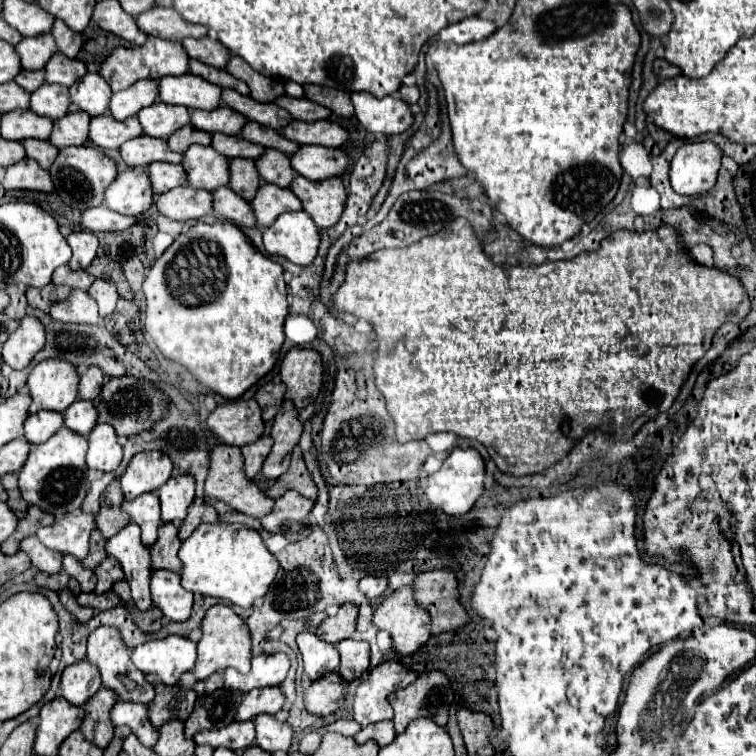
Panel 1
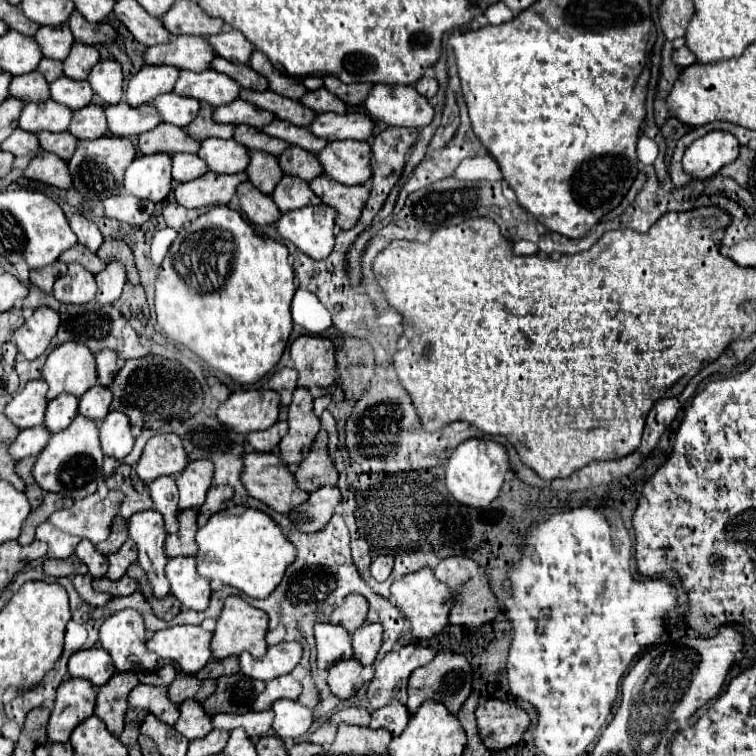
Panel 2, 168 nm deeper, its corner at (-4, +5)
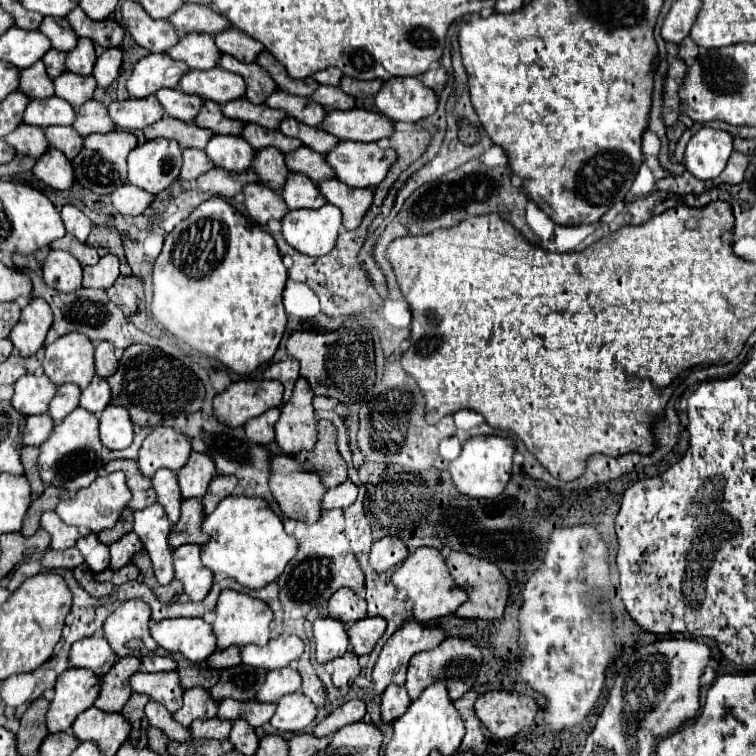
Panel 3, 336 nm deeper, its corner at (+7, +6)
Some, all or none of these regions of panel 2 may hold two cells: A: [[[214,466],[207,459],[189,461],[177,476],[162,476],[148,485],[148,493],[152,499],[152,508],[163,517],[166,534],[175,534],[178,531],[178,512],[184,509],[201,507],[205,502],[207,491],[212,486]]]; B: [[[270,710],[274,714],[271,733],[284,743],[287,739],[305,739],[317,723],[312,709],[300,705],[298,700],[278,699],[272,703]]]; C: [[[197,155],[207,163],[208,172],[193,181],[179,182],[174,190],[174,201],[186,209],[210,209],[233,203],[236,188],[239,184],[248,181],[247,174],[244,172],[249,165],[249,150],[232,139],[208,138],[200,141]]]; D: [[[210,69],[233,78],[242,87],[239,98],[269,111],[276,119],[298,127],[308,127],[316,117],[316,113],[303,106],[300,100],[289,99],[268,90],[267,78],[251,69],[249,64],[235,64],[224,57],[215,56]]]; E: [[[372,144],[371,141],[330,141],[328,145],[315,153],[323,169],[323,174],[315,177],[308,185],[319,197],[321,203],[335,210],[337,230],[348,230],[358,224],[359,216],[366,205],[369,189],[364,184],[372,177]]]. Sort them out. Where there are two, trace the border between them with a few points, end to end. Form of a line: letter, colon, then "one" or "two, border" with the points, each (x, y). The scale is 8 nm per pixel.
A: two, border (174, 476), (177, 490), (177, 507), (179, 509)
B: one
C: two, border (208, 171), (220, 173), (243, 172)
D: two, border (242, 88), (249, 88), (253, 91), (267, 90)
E: two, border (323, 174), (342, 184), (361, 184)

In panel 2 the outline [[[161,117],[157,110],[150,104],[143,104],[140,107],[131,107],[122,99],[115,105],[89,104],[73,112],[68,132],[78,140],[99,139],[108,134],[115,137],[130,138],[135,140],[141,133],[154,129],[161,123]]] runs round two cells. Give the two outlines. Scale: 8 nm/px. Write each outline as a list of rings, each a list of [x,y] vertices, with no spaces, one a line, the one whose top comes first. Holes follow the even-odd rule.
[[[122,99],[115,105],[104,106],[107,132],[115,137],[135,140],[141,133],[160,125],[161,117],[150,104],[131,107]]]
[[[89,104],[73,112],[68,132],[78,140],[99,139],[108,135],[104,104]]]

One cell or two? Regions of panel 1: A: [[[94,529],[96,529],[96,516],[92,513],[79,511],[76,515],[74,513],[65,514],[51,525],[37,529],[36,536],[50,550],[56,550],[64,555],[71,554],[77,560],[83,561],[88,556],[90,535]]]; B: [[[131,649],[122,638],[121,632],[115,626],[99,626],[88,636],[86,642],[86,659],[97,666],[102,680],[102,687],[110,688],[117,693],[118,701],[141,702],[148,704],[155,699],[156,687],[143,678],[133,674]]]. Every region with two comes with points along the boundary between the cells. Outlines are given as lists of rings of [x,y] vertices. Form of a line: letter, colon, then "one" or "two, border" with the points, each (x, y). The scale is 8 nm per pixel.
A: one
B: one

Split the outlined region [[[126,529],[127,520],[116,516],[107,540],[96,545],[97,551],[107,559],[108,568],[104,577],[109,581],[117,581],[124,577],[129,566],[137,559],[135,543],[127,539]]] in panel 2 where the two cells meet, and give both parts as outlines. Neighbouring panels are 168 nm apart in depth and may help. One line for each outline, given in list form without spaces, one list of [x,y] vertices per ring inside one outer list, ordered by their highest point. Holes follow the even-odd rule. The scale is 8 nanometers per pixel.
[[[116,516],[112,522],[112,527],[110,528],[107,540],[96,545],[97,551],[104,554],[105,558],[108,557],[108,555],[116,553],[116,551],[122,547],[123,543],[128,541],[126,529],[127,520],[120,518],[120,516]]]
[[[125,541],[116,553],[108,555],[106,559],[108,568],[104,577],[109,579],[109,581],[121,579],[121,577],[126,575],[129,566],[136,562],[137,549],[134,541]]]

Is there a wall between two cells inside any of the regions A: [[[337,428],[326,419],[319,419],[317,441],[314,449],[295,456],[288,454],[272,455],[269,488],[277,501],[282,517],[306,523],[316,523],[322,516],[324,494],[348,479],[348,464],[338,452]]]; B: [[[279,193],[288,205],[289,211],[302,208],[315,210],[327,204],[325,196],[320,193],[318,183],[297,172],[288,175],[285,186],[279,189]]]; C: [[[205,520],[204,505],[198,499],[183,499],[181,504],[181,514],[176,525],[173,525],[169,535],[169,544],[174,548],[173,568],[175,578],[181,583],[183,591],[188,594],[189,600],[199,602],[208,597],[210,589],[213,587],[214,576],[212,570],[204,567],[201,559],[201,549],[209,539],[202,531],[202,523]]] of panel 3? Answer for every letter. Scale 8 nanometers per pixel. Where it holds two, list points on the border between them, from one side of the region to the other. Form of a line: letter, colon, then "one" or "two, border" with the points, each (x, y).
A: two, border (295, 456), (298, 461), (307, 460), (310, 462), (328, 489)
B: one
C: two, border (202, 545), (197, 542), (185, 543), (174, 549)

